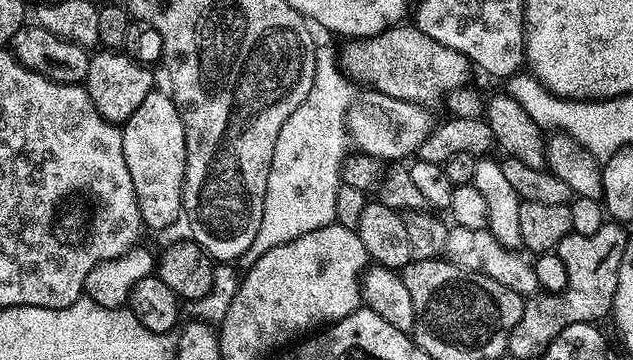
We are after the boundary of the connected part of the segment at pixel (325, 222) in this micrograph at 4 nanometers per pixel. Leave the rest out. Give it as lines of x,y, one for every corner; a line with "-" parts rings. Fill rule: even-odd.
320,43
315,50
317,70
313,78
313,90
289,114
289,122
281,126
281,134
277,134
277,146
273,146
273,166
269,166
269,186
263,199
263,213
261,214
261,230
257,230
257,238
253,238
253,246
241,254
237,264
240,269
252,268
273,246
281,246
298,236
309,234
318,228
324,228
336,223
337,194
343,178
343,161
349,155
349,131
347,129
347,115
357,100
356,85
341,67
341,56
331,44

